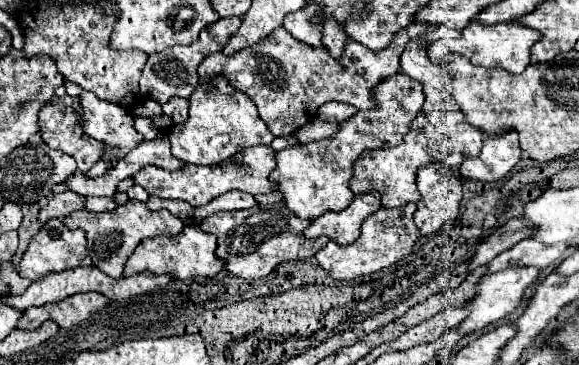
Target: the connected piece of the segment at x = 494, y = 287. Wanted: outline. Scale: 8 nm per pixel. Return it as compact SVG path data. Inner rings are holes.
M523 266L523 268L507 268L507 270L501 270L497 274L489 274L481 280L481 284L477 286L477 296L467 302L467 310L469 310L469 316L467 320L463 320L459 324L459 328L463 328L463 332L477 332L477 330L483 330L487 328L489 324L509 316L521 302L523 302L523 296L525 296L525 290L537 282L541 274L541 268L537 266Z

